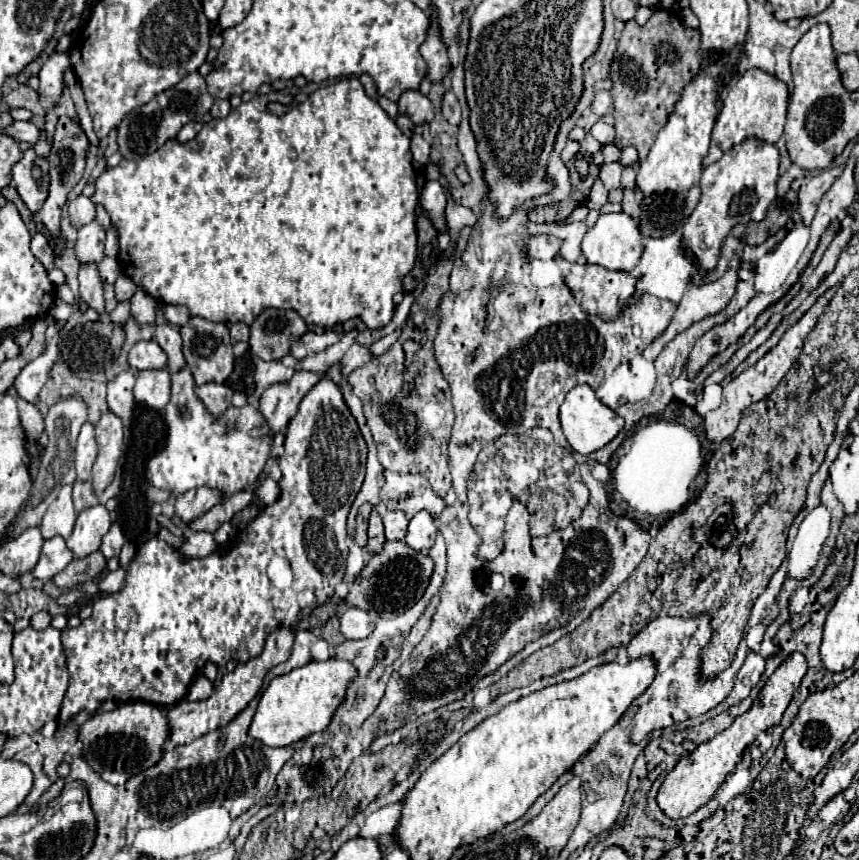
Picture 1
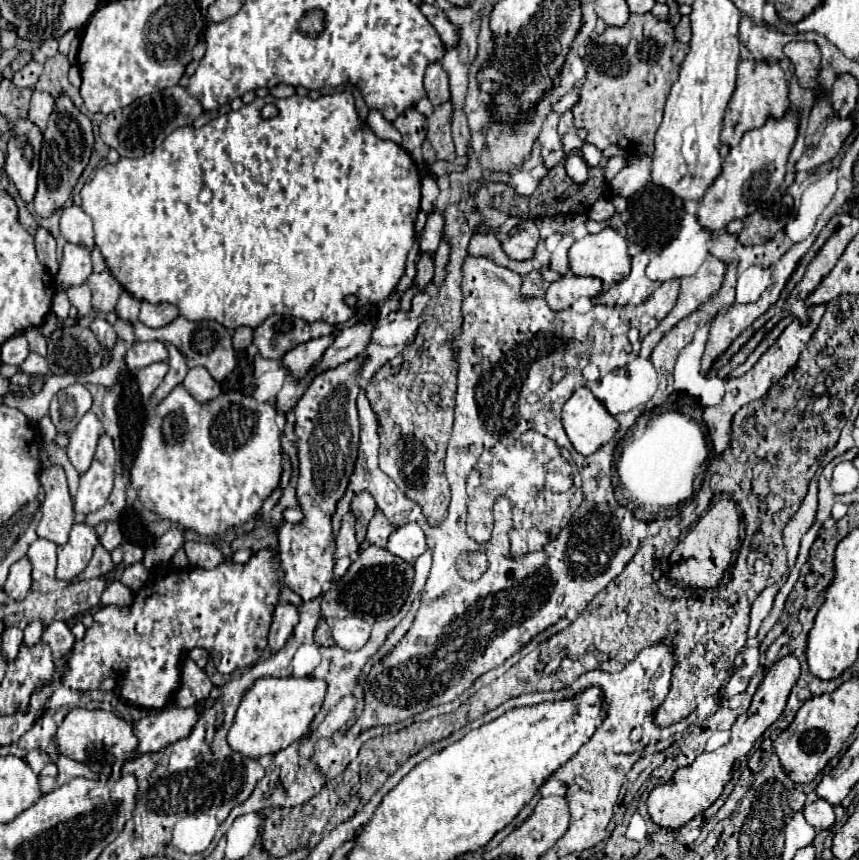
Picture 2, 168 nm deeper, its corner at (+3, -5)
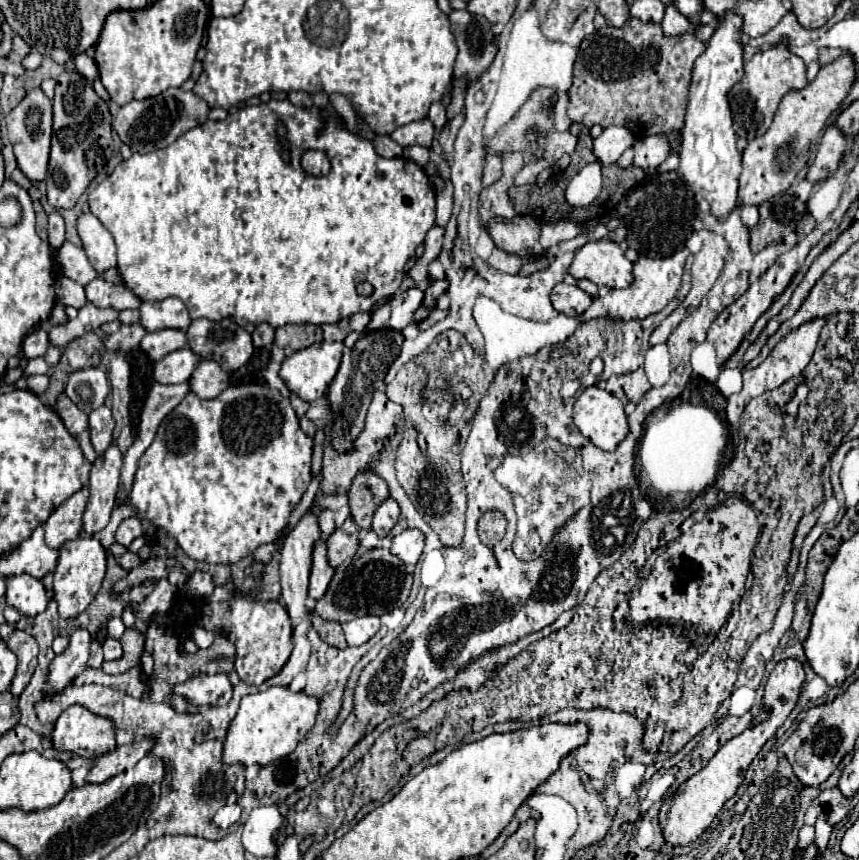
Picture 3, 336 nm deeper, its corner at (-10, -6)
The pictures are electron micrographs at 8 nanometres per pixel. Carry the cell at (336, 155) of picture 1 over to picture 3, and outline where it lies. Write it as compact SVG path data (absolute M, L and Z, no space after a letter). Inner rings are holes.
M270 99L268 103L260 103L256 107L244 107L236 111L234 115L226 117L224 121L206 121L184 135L180 135L170 147L160 151L152 151L146 155L134 153L130 159L122 161L112 175L108 175L90 195L88 195L90 211L102 221L102 225L112 233L116 247L118 247L118 271L124 279L124 285L134 291L134 295L142 301L162 301L166 297L178 297L184 301L184 305L190 311L192 319L206 317L210 321L220 319L234 319L240 327L246 327L248 323L270 323L272 327L282 327L288 323L338 323L340 319L346 319L360 311L370 311L380 301L392 297L402 279L408 261L414 257L416 247L424 241L424 235L430 227L434 227L436 219L436 193L434 187L430 187L430 179L424 173L420 165L416 165L410 159L394 157L386 159L380 157L374 149L374 145L362 137L360 133L352 133L342 125L342 117L336 113L332 105L328 105L328 115L322 115L322 111L312 107L296 107L288 99L276 101ZM276 117L286 123L288 135L286 135L286 147L290 151L290 161L282 159L282 143L276 137ZM308 149L324 151L330 159L330 173L324 177L308 177L304 169L300 167L300 157ZM368 281L374 287L372 297L360 297L356 293L356 287L360 283Z

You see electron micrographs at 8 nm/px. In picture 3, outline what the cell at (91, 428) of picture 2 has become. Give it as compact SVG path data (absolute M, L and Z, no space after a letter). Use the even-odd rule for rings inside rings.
M106 405L94 409L88 415L88 431L90 431L90 441L92 441L94 451L98 455L102 455L108 449L108 445L114 441L114 437L112 437L114 419L112 419L112 413Z

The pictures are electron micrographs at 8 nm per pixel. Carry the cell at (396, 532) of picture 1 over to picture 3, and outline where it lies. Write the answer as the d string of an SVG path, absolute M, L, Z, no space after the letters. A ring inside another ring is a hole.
M386 499L386 501L380 505L380 509L376 511L376 515L374 515L374 523L372 523L374 533L376 533L380 539L384 539L384 537L392 531L392 527L398 523L398 515L400 515L398 503L396 503L394 499Z

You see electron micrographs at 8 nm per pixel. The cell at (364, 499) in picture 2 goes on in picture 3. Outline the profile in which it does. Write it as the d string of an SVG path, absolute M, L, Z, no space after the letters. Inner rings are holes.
M364 471L354 477L348 497L350 497L350 511L356 525L368 531L372 527L374 511L388 499L388 487L372 471Z

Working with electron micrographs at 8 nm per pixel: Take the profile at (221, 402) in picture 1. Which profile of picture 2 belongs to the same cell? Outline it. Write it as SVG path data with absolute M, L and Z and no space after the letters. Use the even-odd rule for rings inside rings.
M203 366L191 368L185 376L183 386L189 390L189 394L193 398L197 398L197 402L207 402L207 400L213 400L215 396L221 394L219 384L211 378L211 374Z

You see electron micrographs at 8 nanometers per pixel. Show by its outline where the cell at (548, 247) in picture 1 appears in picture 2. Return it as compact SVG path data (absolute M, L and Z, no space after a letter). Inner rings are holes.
M523 220L507 238L501 240L503 252L513 260L531 260L539 242L539 230L533 220Z

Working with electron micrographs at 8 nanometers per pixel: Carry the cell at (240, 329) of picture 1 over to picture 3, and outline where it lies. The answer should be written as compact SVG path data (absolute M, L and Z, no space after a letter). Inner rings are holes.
M268 323L256 325L252 333L252 341L254 341L254 347L270 347L274 343L274 327L270 327Z

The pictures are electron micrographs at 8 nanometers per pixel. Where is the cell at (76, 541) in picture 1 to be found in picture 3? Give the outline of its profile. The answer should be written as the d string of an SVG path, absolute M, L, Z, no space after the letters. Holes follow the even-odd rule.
M82 533L76 539L66 541L60 547L58 567L54 571L54 601L58 603L60 617L70 619L82 613L100 591L104 573L106 573L106 549L94 535Z

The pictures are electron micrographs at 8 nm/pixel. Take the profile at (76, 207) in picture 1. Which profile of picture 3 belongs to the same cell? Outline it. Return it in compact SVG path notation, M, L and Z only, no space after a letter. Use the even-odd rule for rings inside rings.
M82 213L78 217L78 235L82 239L82 247L84 247L90 263L94 265L94 269L98 273L116 267L114 239L96 215Z

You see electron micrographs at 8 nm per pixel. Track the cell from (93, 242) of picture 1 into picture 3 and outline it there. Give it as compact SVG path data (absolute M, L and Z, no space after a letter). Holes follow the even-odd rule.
M64 243L58 251L58 263L62 267L62 275L80 283L80 285L88 285L90 281L96 279L96 271L92 267L92 263L88 261L88 255L82 247L76 247L72 243Z

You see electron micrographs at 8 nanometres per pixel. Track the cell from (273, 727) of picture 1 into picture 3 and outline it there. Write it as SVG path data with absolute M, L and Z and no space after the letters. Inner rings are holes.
M270 687L266 691L246 695L228 729L222 761L228 765L232 763L268 765L280 757L294 753L296 743L300 743L300 739L314 727L318 711L320 711L318 697L306 695L304 691L294 693L288 687Z

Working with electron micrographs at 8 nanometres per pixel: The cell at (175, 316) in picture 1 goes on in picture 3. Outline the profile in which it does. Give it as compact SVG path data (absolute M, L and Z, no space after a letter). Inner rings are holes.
M168 297L164 301L142 303L140 323L146 331L160 331L160 329L186 331L186 327L190 325L190 315L188 315L186 305L180 299Z

